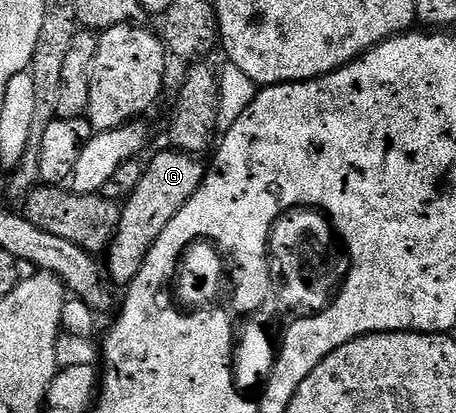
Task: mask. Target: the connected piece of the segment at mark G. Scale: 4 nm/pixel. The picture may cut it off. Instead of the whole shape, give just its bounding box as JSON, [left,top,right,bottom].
[106,151,206,286]

